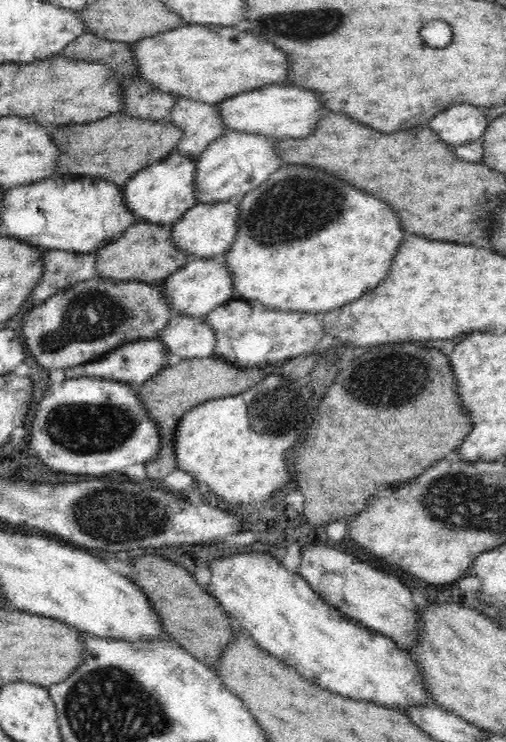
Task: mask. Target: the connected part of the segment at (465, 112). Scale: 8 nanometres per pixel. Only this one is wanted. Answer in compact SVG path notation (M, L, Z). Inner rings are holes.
M456 104L432 120L436 134L450 146L462 146L484 136L488 128L487 114L476 106Z

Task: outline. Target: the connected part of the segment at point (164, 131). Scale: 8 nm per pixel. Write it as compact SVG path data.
M124 111L89 123L62 126L54 138L64 152L55 174L98 176L98 179L124 186L138 171L162 160L178 148L184 129L167 119L144 119Z

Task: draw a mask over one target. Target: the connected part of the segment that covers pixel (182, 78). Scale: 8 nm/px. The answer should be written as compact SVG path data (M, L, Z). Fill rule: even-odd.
M189 23L168 32L156 34L136 42L134 55L138 59L138 73L153 88L170 92L178 98L192 98L208 104L222 103L237 95L257 90L268 85L282 84L290 76L290 58L284 50L276 48L270 40L260 42L262 38L254 36L250 30L214 24Z

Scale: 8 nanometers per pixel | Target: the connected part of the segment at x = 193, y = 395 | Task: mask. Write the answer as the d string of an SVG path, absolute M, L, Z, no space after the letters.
M316 350L306 355L295 357L280 363L282 366L270 363L262 368L239 367L220 356L175 360L168 368L165 368L148 380L148 382L145 382L144 386L140 388L140 397L146 403L148 413L158 423L158 427L160 427L160 439L162 439L158 454L145 464L148 476L152 480L162 480L162 478L177 469L178 463L176 451L174 450L176 426L178 426L178 422L182 420L182 416L188 410L210 399L222 398L228 396L228 394L240 394L240 392L248 390L250 386L254 386L256 382L260 382L266 374L272 374L272 372L280 372L280 374L284 374L284 377L304 378L304 376L308 376L310 378L312 370L318 365L318 360L321 358L316 353Z

